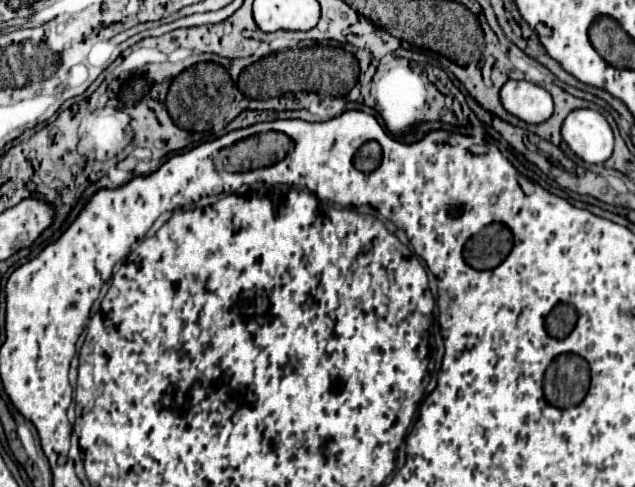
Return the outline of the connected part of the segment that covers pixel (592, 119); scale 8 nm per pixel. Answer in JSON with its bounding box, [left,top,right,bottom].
[563,109,613,165]

